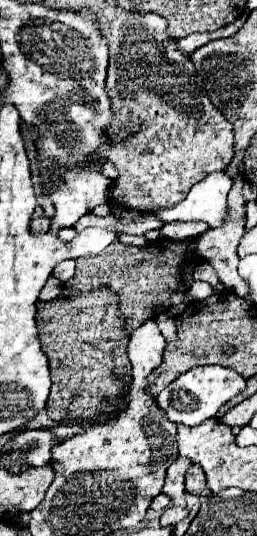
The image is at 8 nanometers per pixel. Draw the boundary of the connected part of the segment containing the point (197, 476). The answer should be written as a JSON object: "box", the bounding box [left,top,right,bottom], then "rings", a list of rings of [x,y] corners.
{"box":[185,464,211,498],"rings":[[[191,464],[191,468],[187,470],[187,476],[185,476],[185,484],[187,484],[189,494],[201,496],[201,498],[211,496],[211,490],[205,484],[205,472],[203,472],[203,468],[199,468],[199,464]]]}

